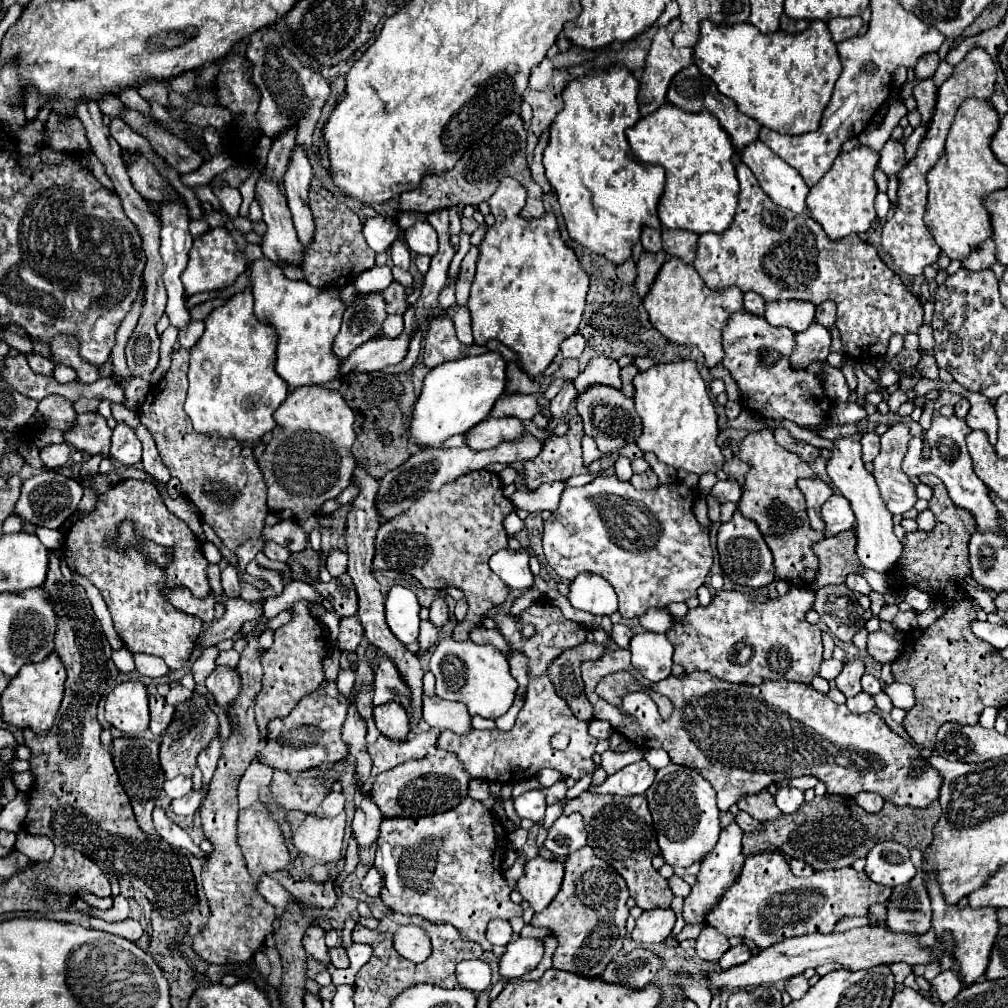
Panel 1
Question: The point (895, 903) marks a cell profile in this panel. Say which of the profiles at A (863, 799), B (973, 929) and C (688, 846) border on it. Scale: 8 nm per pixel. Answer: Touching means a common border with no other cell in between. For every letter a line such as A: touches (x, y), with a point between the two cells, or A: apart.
A: apart
B: touches (930, 906)
C: apart

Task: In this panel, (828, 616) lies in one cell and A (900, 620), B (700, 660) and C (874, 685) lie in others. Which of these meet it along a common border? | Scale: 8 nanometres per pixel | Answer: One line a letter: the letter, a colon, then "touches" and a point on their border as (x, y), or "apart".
A: apart
B: touches (814, 599)
C: apart

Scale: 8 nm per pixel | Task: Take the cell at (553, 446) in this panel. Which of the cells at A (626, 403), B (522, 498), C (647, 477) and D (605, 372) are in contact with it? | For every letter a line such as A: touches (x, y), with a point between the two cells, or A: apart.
A: touches (582, 423)
B: touches (545, 483)
C: apart
D: apart

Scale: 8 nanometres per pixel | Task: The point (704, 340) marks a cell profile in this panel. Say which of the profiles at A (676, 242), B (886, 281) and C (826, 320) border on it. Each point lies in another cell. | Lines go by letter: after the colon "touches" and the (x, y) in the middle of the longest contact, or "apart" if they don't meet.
A: touches (680, 259)
B: touches (713, 289)
C: apart

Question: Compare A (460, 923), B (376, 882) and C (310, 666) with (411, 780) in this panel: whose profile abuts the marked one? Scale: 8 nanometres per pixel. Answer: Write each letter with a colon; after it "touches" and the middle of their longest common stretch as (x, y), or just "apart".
A: touches (426, 815)
B: apart
C: apart

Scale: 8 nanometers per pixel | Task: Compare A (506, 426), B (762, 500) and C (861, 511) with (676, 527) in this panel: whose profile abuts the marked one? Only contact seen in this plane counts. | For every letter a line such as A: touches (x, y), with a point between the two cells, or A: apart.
A: apart
B: apart
C: apart

